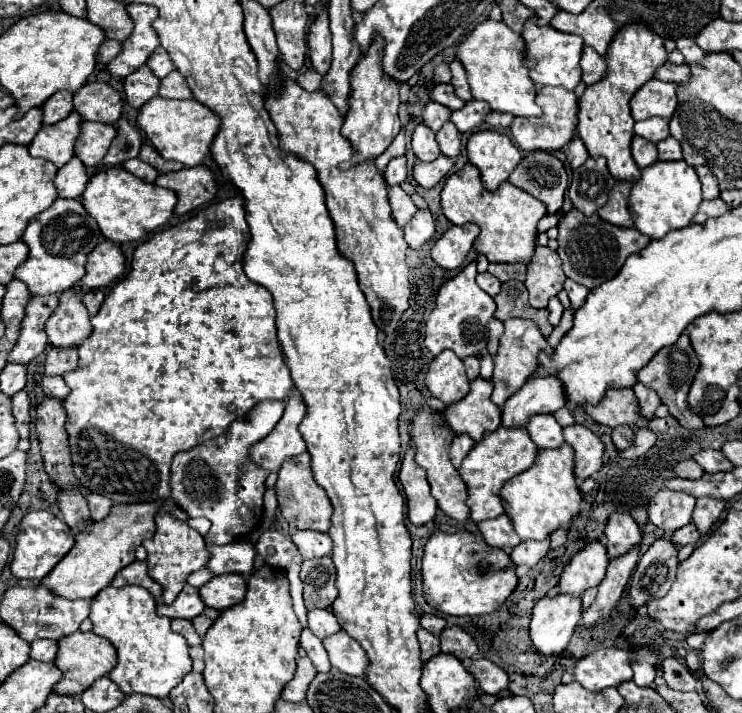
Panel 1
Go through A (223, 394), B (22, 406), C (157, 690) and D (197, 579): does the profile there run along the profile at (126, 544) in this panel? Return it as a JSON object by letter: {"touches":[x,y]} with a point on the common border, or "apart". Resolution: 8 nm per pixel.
{"A":{"touches":[139,502]},"B":"apart","C":{"touches":[100,590]},"D":"apart"}

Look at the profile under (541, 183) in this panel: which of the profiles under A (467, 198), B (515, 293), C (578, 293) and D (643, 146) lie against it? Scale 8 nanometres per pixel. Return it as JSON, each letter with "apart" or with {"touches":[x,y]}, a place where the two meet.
{"A":{"touches":[529,194]},"B":"apart","C":"apart","D":"apart"}

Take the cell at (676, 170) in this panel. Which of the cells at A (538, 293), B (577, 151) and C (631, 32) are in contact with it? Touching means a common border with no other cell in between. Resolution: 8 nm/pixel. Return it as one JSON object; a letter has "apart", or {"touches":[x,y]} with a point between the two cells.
{"A":"apart","B":"apart","C":{"touches":[639,176]}}

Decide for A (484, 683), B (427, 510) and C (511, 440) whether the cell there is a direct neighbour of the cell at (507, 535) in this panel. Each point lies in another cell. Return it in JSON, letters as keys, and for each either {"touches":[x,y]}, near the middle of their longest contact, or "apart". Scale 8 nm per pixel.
{"A":"apart","B":"apart","C":{"touches":[490,518]}}

